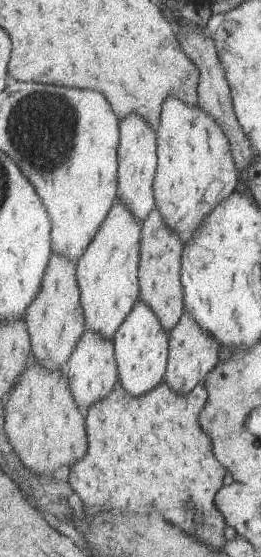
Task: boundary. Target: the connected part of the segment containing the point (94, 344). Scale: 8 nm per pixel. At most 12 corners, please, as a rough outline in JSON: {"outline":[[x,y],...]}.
{"outline":[[86,329],[66,373],[87,414],[120,380],[116,343]]}

